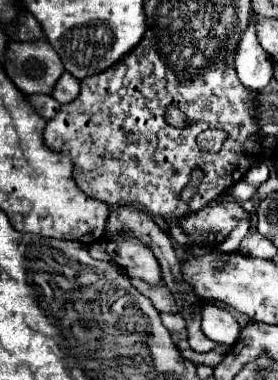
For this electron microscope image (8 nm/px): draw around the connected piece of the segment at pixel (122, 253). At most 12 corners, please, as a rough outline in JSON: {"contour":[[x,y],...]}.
{"contour":[[113,239],[107,253],[125,273],[161,285],[159,263],[145,243]]}

